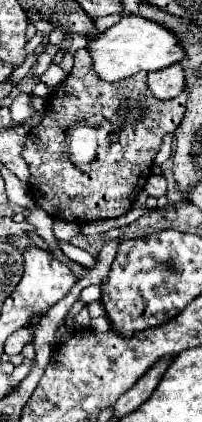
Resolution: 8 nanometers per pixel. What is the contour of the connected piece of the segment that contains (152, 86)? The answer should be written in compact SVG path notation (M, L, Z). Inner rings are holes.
M173 64L171 68L165 68L165 70L159 70L159 72L149 72L147 79L149 90L159 100L175 98L185 88L185 74L183 74L181 64Z

